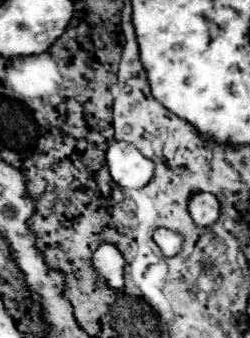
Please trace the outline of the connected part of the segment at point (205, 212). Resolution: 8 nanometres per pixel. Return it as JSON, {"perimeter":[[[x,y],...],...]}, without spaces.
{"perimeter":[[[208,192],[195,194],[189,201],[188,210],[197,226],[209,226],[219,218],[219,202]]]}

